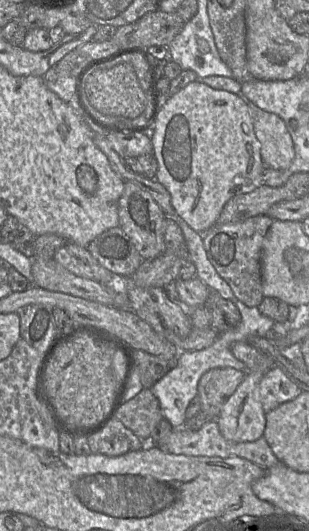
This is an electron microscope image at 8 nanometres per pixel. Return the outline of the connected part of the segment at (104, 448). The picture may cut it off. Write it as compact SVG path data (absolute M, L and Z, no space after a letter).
M112 419L103 430L87 437L91 453L119 456L142 449L143 441L117 419Z

